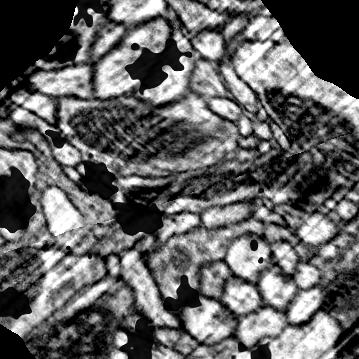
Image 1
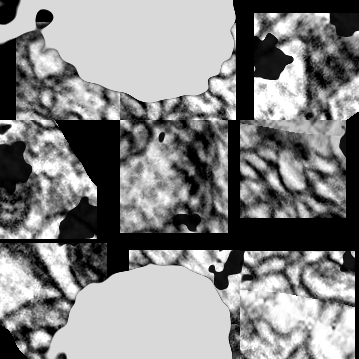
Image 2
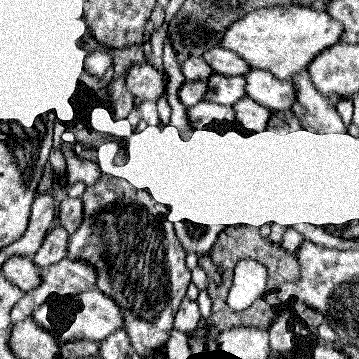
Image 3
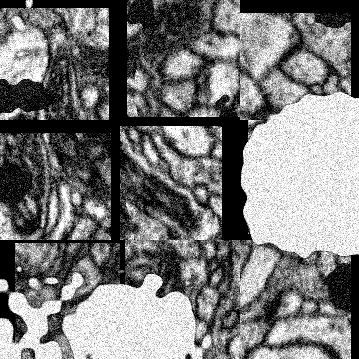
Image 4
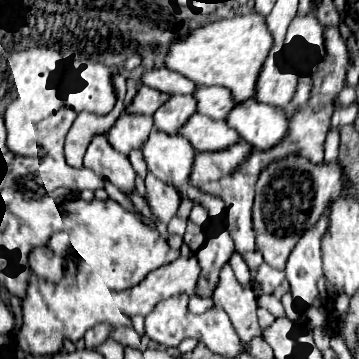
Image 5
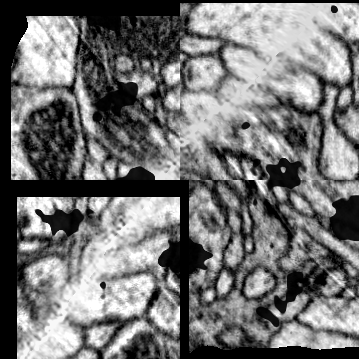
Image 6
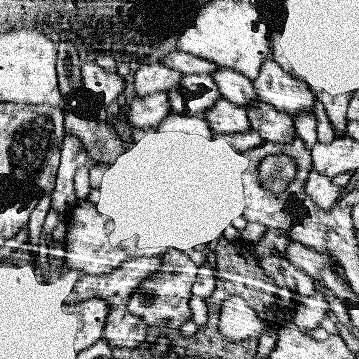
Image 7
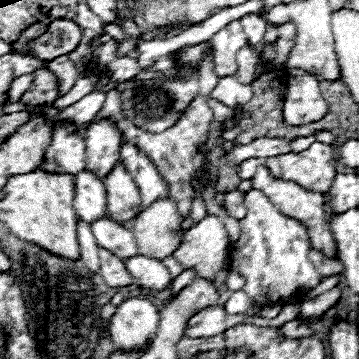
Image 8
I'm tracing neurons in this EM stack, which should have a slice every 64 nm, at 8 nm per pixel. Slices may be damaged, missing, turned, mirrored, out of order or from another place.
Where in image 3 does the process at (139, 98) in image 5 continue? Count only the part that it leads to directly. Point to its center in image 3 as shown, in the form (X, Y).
(198, 69)

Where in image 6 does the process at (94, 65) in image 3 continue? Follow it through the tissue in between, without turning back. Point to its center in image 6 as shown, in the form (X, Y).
(123, 64)

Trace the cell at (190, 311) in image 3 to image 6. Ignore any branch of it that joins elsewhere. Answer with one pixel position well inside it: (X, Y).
(233, 257)

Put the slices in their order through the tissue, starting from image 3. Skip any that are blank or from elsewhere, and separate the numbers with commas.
3, 1, 4, 6, 7, 8, 2, 5

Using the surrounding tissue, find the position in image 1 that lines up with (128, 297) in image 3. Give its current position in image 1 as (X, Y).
(103, 113)

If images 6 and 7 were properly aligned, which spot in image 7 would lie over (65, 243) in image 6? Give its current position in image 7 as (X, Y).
(25, 251)

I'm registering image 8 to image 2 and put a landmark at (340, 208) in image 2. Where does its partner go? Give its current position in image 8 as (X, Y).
(180, 125)

